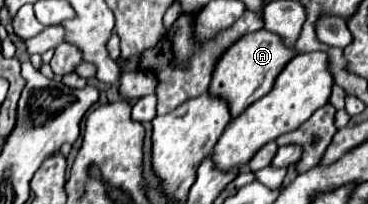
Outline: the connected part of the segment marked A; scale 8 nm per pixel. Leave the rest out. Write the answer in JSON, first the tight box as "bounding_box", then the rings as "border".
{"bounding_box":[208,29,294,119],"border":[[[266,29],[246,33],[238,41],[234,41],[214,63],[212,79],[208,93],[216,99],[222,99],[228,103],[232,119],[238,117],[248,105],[264,97],[272,85],[278,73],[284,69],[284,65],[294,57],[294,49],[282,45],[282,39],[276,33],[270,33]]]}

